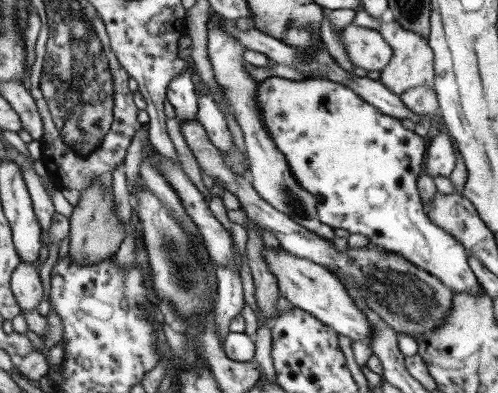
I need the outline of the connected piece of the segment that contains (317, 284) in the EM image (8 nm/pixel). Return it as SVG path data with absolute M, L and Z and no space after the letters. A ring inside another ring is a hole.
M268 251L266 260L269 269L278 277L280 295L285 296L297 309L311 314L316 320L330 326L341 336L347 336L352 341L359 340L365 344L371 343L371 327L365 314L355 305L353 298L345 291L345 287L332 273L319 264L298 258L297 255L280 251Z

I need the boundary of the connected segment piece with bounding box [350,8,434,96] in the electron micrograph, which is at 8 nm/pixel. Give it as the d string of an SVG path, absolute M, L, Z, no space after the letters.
M362 8L355 11L354 17L350 22L355 25L364 26L375 30L383 41L391 47L391 60L388 60L387 66L379 71L378 81L397 96L411 87L419 85L429 85L433 88L433 54L426 40L419 34L403 29L395 21L383 22L380 18L373 18Z

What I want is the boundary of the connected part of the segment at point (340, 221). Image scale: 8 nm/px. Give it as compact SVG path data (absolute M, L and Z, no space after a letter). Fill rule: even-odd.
M277 76L266 78L262 82L259 82L259 111L261 111L261 115L263 115L265 127L269 129L271 137L275 139L277 147L285 153L287 161L289 161L291 165L291 171L293 171L293 175L297 177L299 185L314 196L317 204L318 219L322 221L323 224L331 225L332 229L343 228L349 234L361 234L367 237L368 243L375 244L389 252L403 256L403 259L435 276L441 284L449 287L454 292L465 292L464 294L472 296L478 294L479 288L482 287L479 285L473 272L469 269L467 256L462 246L459 245L453 237L446 234L443 229L431 224L431 220L427 218L426 212L423 209L419 193L417 192L416 182L421 173L421 168L423 168L426 142L415 131L403 128L398 118L379 112L376 108L373 108L373 106L361 100L353 90L345 88L343 84L337 84L337 82L331 82L327 79L303 78L302 80L295 81Z

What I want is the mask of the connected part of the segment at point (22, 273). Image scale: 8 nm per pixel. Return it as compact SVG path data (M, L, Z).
M21 262L12 277L11 288L23 313L36 310L43 298L43 284L37 266Z

